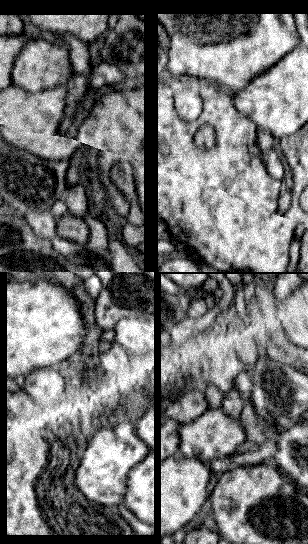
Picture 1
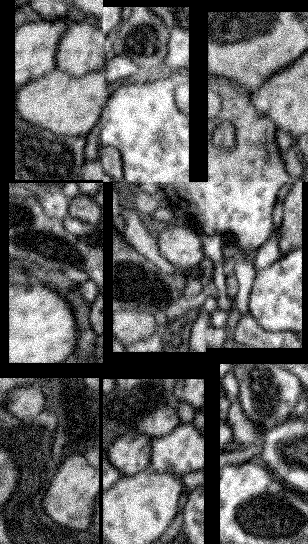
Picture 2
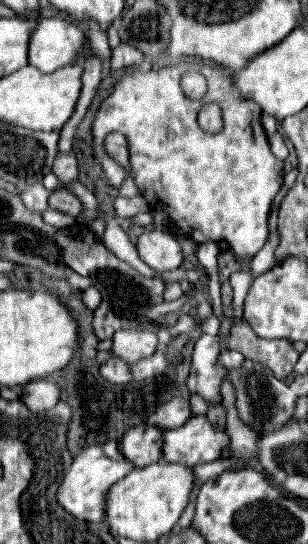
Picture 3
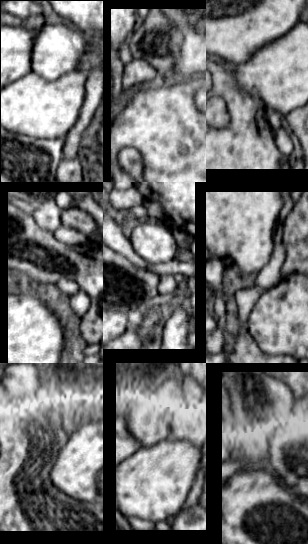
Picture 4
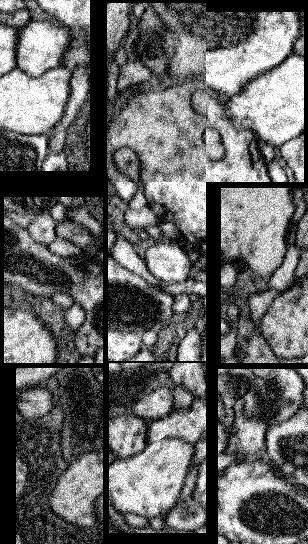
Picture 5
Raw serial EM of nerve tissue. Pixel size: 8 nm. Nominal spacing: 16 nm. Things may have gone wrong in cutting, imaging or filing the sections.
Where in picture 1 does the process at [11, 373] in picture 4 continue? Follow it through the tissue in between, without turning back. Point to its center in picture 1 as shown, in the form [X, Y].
[44, 386]

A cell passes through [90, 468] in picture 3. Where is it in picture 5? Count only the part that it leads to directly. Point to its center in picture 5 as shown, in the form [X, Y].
[88, 478]

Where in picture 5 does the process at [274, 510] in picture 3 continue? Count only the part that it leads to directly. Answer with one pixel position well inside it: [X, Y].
[246, 503]

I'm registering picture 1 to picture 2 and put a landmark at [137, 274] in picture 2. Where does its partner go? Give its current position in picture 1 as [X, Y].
[141, 282]

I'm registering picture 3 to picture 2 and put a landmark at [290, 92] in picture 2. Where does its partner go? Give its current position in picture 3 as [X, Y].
[276, 73]

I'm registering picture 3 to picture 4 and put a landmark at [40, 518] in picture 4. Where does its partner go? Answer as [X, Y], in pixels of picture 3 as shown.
[45, 539]

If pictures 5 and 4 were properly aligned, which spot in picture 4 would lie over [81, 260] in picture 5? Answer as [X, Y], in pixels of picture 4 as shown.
[86, 247]

